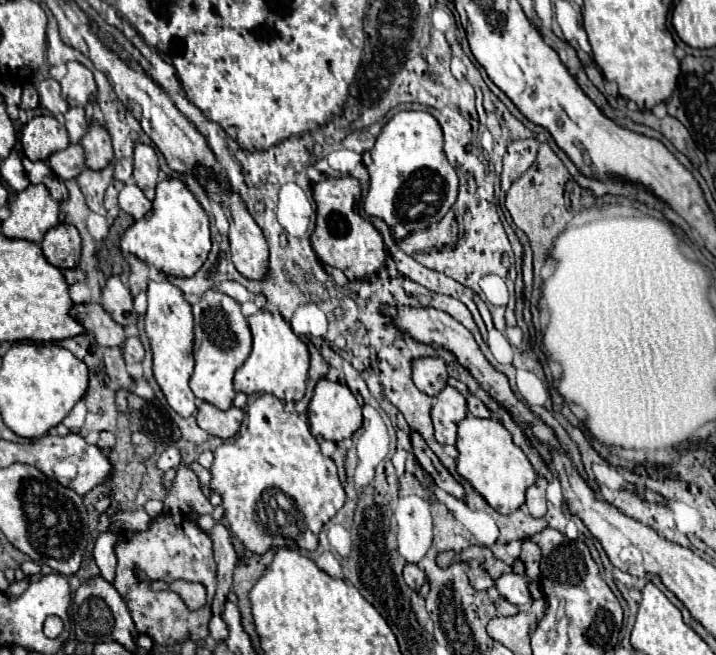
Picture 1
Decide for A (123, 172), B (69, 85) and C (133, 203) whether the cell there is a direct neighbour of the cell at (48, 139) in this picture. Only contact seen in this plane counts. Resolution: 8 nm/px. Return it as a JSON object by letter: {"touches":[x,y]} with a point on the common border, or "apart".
{"A":"apart","B":"apart","C":"apart"}

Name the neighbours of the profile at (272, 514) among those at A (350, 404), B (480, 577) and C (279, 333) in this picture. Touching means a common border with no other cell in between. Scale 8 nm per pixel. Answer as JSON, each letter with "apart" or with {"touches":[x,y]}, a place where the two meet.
{"A":{"touches":[309,429]},"B":"apart","C":{"touches":[274,396]}}

